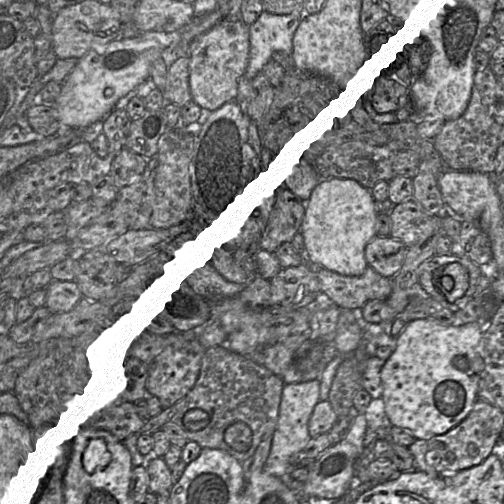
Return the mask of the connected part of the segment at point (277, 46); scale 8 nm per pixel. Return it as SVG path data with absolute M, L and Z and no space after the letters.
M263 11L249 29L249 60L244 77L252 80L274 52L291 54L293 37L303 14L275 15Z

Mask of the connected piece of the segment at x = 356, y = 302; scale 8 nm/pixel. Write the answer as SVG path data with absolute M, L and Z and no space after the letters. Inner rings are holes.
M315 266L320 291L331 302L344 309L359 311L369 300L385 301L392 290L392 281L368 266L360 276L345 276Z

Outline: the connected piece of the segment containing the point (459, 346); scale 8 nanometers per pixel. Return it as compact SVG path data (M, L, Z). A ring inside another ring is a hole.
M419 314L406 324L380 372L384 412L392 426L404 429L415 439L429 439L444 434L465 418L478 398L478 381L484 368L483 352L480 351L483 327L484 325L479 322L460 326L444 324L426 314ZM457 355L466 357L468 361L466 370L453 366L452 360Z

